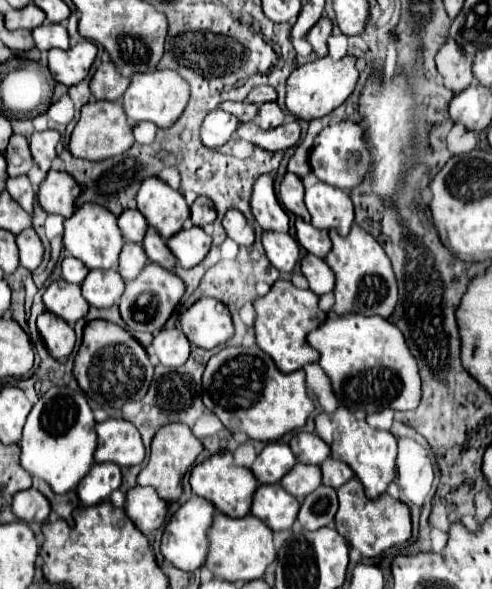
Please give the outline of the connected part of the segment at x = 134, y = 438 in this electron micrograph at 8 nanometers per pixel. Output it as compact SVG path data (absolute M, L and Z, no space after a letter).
M107 419L95 425L99 435L95 461L111 461L121 467L139 465L145 459L145 447L139 431L125 419Z

